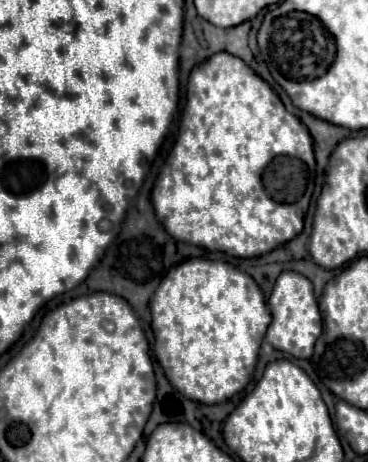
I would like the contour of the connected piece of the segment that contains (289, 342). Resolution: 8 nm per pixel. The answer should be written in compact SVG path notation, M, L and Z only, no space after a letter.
M283 271L273 287L273 293L269 297L269 309L271 309L271 323L267 327L265 339L285 353L291 353L295 357L311 357L313 345L317 337L321 335L321 313L317 307L317 299L313 293L313 285L307 277L295 271Z

